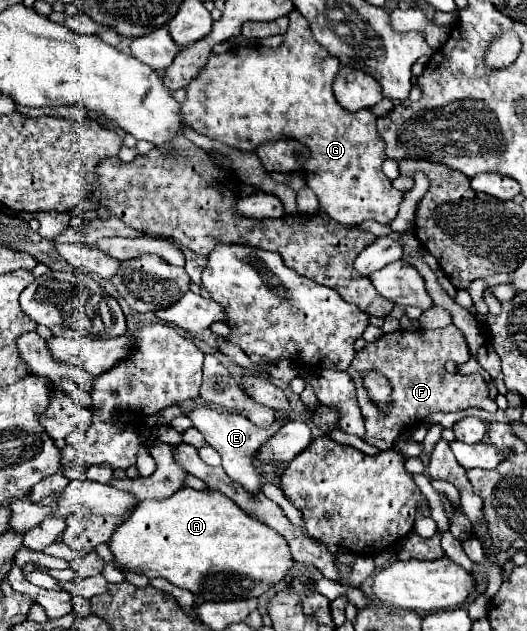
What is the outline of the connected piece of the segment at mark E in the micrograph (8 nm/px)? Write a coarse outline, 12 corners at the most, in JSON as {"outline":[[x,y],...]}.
{"outline":[[178,402],[248,492],[260,488],[252,454],[282,422],[258,428],[244,416]]}

